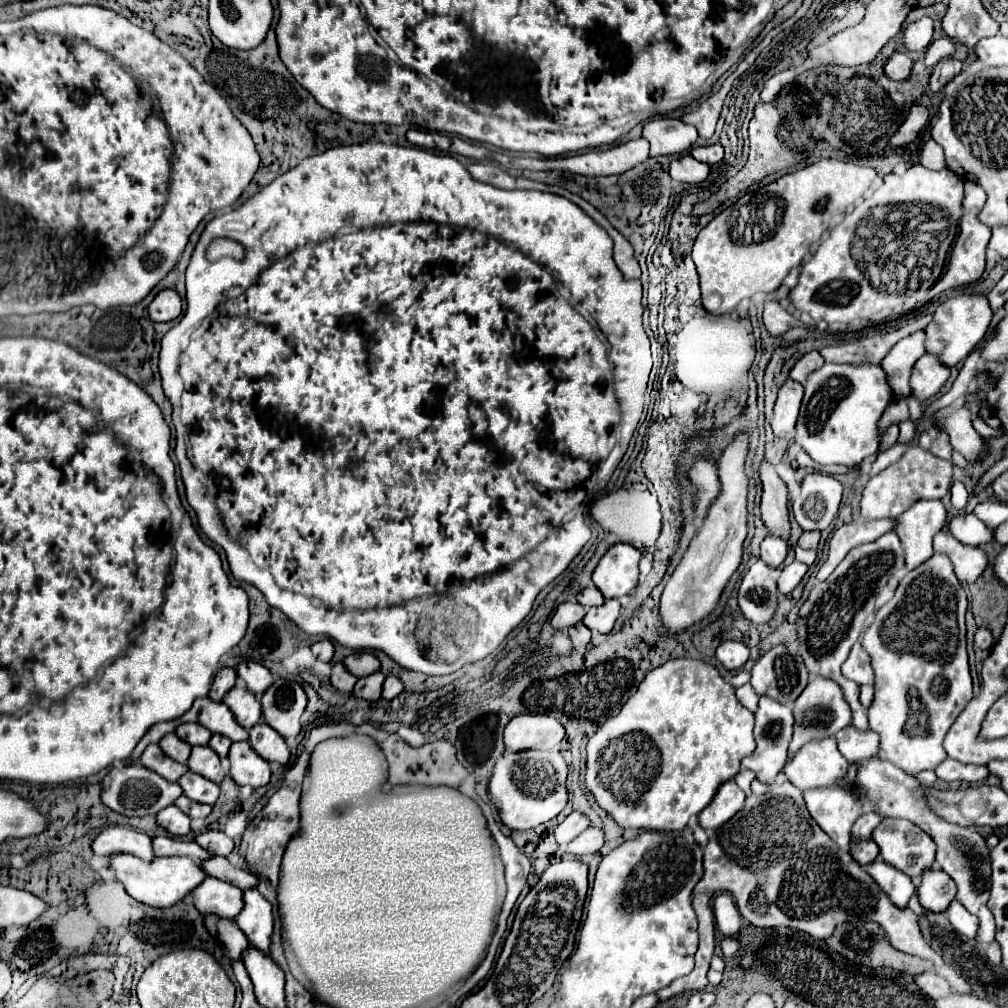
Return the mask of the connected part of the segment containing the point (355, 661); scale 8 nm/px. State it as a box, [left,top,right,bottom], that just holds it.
[343,651,381,677]

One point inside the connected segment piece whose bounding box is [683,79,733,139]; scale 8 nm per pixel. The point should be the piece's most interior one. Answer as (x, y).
(705, 116)

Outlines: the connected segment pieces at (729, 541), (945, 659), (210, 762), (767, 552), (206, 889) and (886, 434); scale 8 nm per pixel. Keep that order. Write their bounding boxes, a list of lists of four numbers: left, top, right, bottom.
[[659,431,749,635],[861,553,971,773],[187,745,225,783],[761,537,787,569],[191,877,243,921],[879,427,899,451]]

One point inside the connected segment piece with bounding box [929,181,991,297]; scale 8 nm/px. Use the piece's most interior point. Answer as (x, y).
(967, 262)

